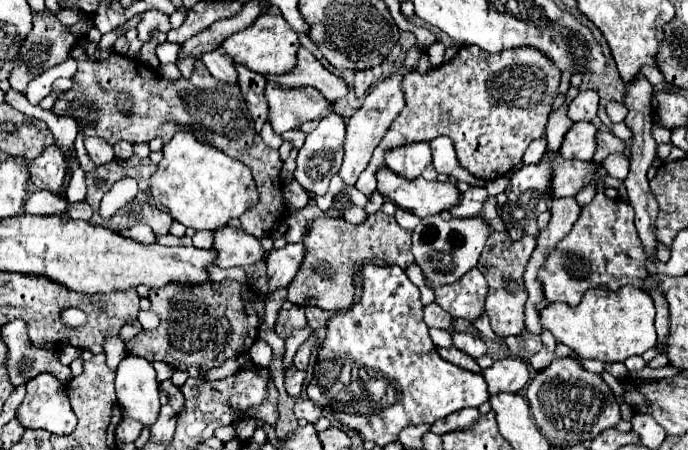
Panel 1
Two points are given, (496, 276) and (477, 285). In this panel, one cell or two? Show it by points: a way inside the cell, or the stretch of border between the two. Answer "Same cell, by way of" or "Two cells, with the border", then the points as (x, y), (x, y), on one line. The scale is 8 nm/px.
Two cells, with the border (477, 267), (483, 273), (483, 276), (485, 276), (485, 278), (487, 279), (488, 284), (488, 294), (485, 302), (485, 312)

